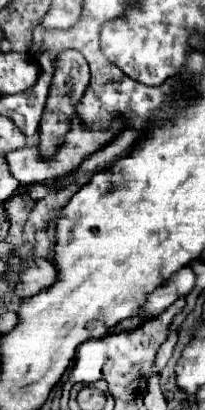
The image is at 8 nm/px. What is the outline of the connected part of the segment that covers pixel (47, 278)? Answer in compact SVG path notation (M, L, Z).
M36 258L30 260L24 268L24 272L20 274L20 284L16 286L16 292L20 296L36 296L38 292L50 288L58 278L56 266L44 258Z

